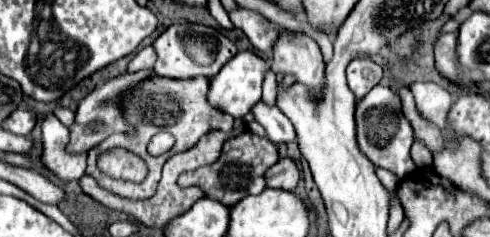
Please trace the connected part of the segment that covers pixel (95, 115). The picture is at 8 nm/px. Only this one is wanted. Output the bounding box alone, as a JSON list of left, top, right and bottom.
[68,70,150,152]

